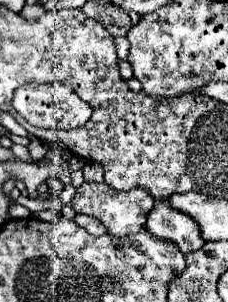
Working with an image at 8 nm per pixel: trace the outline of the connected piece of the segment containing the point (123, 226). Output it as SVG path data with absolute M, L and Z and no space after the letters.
M84 181L82 187L76 189L76 195L72 199L72 207L76 213L84 213L84 215L92 215L92 217L100 219L106 225L108 233L112 233L116 237L126 237L126 235L138 233L144 227L148 213L152 211L152 205L154 205L154 197L146 189L118 191L106 183L88 183L88 181Z

